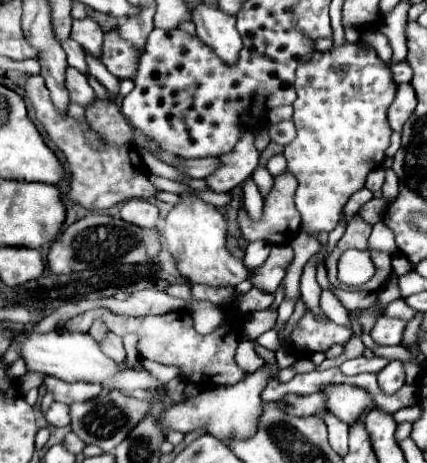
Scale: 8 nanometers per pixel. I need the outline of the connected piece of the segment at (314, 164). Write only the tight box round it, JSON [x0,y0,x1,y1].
[284,43,398,235]

